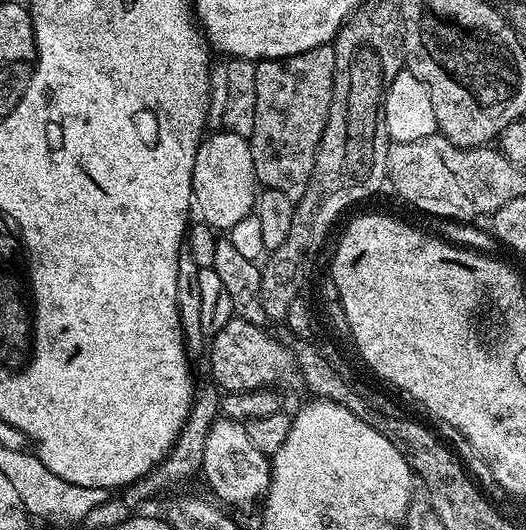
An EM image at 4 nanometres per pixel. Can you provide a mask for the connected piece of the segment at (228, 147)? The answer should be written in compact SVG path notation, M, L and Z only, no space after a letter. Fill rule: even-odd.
M226 130L216 131L201 140L194 158L191 189L200 219L216 231L227 232L243 217L250 215L257 195L250 141Z

